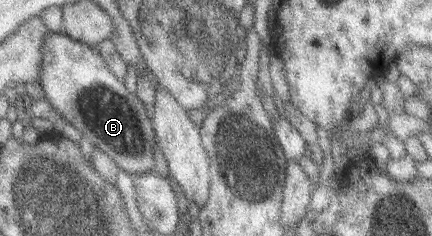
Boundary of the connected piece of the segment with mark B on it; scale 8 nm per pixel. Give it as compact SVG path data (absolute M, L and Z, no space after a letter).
M48 32L42 40L41 61L37 82L59 119L75 127L128 175L155 171L152 152L156 139L148 118L150 110L146 110L149 107L112 75L96 49L62 33Z

